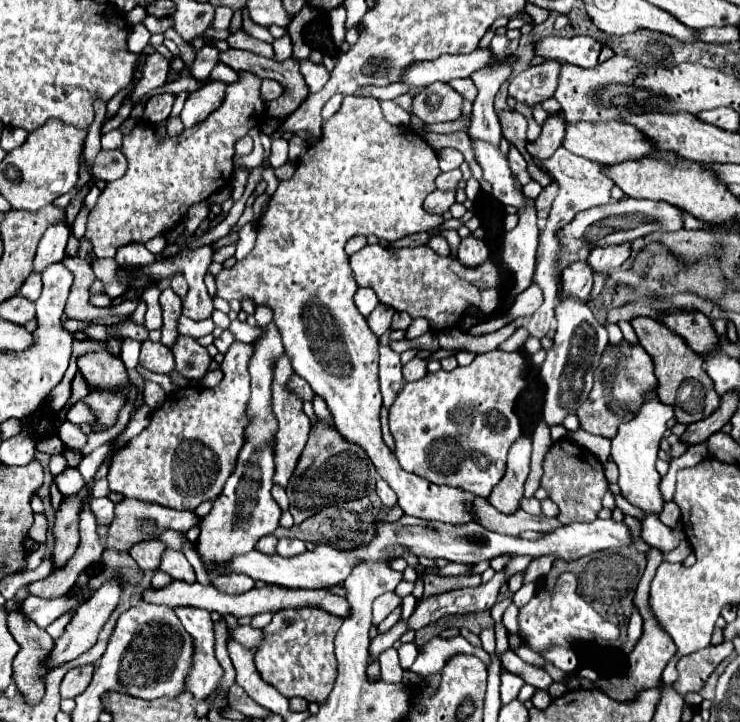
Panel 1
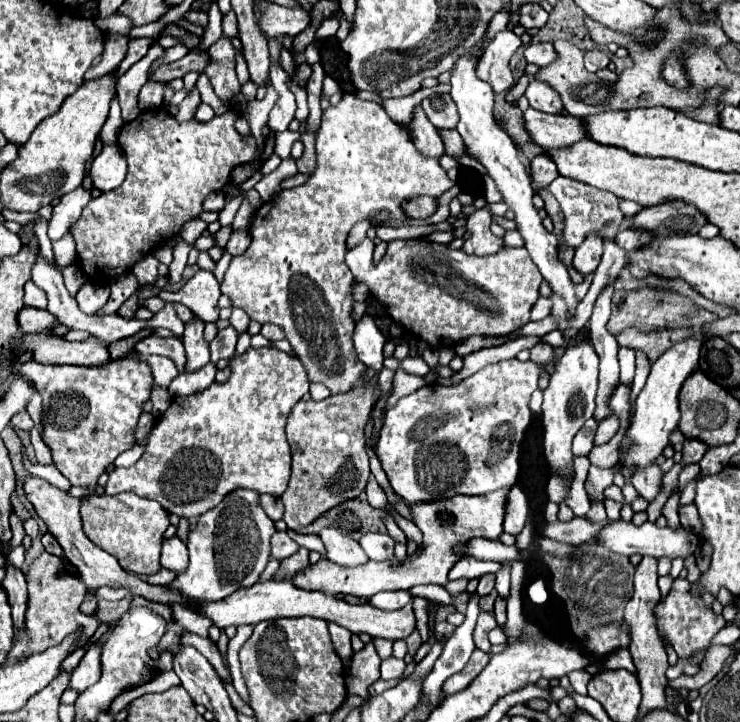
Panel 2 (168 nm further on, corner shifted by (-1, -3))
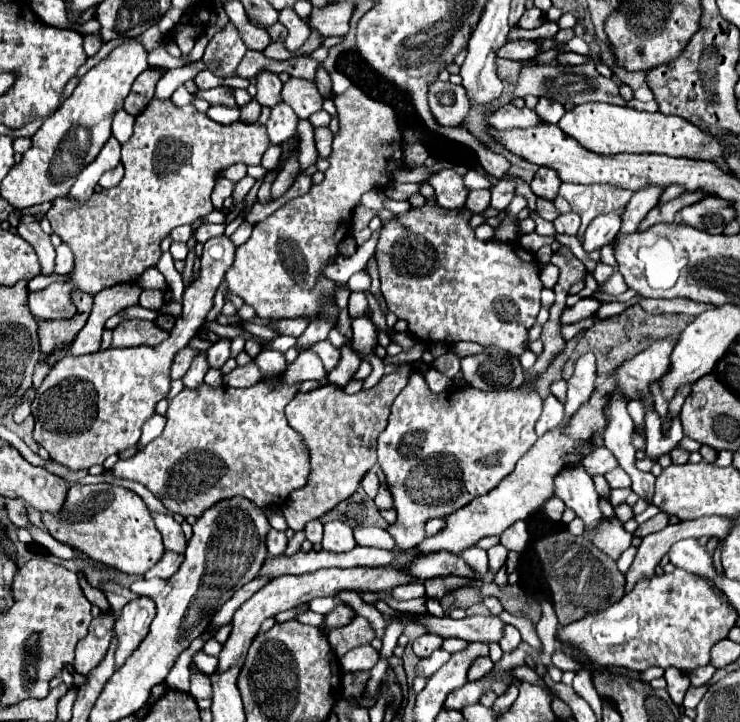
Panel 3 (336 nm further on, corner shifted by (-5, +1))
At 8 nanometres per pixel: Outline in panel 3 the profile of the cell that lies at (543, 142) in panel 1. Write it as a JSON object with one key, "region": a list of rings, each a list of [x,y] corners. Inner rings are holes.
{"region":[[[539,168],[531,182],[531,190],[535,192],[535,196],[547,198],[547,200],[553,200],[557,196],[559,186],[561,186],[561,180],[557,178],[557,172],[553,168]]]}

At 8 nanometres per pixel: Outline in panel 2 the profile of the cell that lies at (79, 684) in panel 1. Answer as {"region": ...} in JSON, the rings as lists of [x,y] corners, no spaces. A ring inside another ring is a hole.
{"region":[[[93,642],[89,644],[85,656],[79,660],[77,668],[71,672],[71,688],[75,688],[77,692],[85,692],[85,688],[89,688],[91,684],[95,684],[99,680],[99,672],[101,672],[101,642]]]}

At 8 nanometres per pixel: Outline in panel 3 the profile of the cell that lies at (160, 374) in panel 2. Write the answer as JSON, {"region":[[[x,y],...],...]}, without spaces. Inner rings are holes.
{"region":[[[183,348],[175,354],[173,358],[173,364],[171,364],[171,378],[183,378],[185,372],[189,370],[189,364],[193,360],[193,356],[197,354],[197,350],[191,350],[191,348]]]}

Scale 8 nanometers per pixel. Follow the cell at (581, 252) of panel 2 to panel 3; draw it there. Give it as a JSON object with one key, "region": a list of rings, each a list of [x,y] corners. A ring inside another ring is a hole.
{"region":[[[609,212],[605,216],[597,216],[585,230],[583,250],[591,254],[605,244],[613,244],[619,226],[621,226],[621,212]]]}

